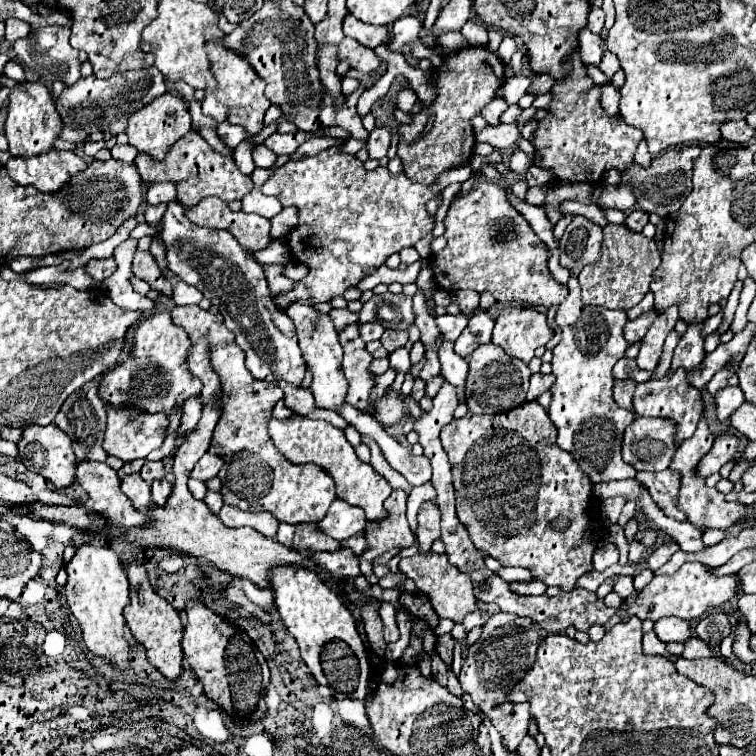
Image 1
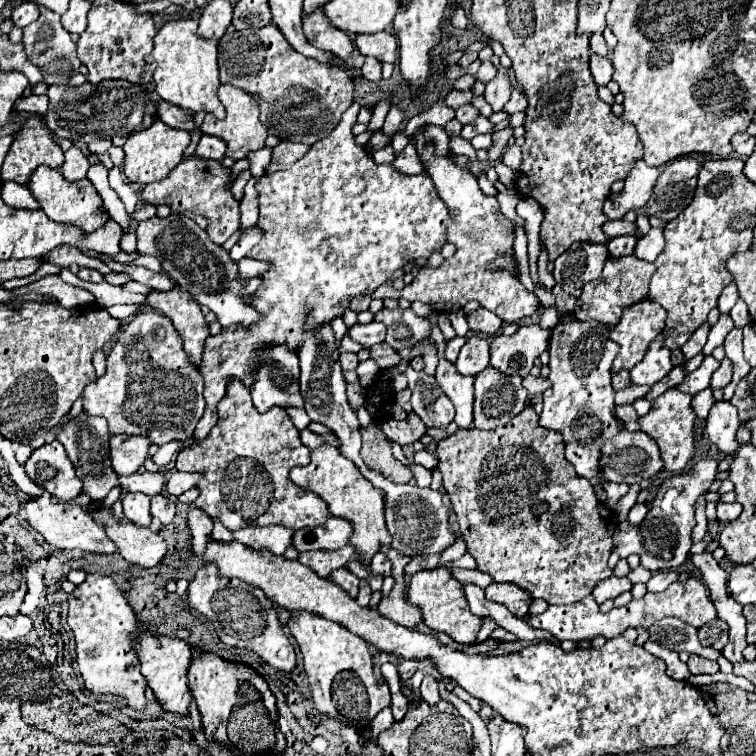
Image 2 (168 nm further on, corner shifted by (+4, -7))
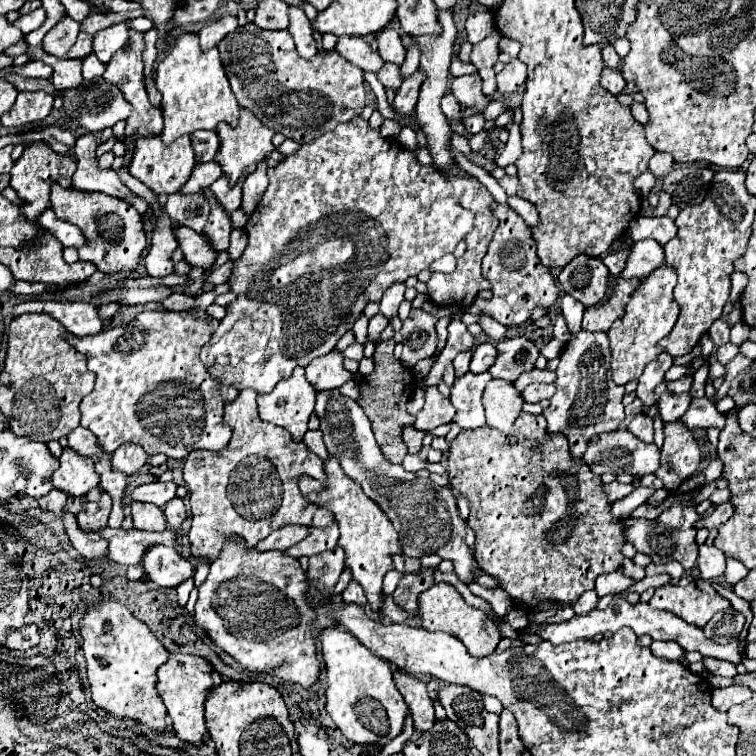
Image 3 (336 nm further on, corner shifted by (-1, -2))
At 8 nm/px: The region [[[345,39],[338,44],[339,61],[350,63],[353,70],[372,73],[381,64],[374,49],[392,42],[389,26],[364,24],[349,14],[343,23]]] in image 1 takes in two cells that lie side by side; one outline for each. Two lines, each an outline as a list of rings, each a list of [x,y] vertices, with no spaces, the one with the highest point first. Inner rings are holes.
[[[352,14],[345,17],[343,32],[345,37],[351,37],[372,50],[379,48],[379,45],[389,45],[393,38],[389,26],[364,24]]]
[[[345,37],[337,47],[339,61],[350,63],[352,69],[357,70],[357,72],[372,73],[381,64],[381,60],[374,50],[352,40],[351,37]]]

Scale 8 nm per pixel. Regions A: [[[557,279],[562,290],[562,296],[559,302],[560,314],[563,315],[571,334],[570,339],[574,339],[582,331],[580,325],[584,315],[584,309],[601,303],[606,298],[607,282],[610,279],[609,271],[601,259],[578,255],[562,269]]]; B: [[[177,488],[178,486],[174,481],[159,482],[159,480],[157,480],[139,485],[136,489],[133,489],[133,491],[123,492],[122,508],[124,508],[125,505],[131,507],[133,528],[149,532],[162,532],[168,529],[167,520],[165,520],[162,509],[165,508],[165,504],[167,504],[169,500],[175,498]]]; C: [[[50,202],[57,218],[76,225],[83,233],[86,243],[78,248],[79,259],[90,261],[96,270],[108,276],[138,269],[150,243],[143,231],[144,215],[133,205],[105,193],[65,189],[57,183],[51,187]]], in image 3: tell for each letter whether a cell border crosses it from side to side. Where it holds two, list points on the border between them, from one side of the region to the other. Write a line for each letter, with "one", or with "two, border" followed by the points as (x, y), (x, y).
A: two, border (562, 294), (570, 294), (586, 307)
B: two, border (129, 505), (134, 501), (148, 502), (161, 510)
C: one

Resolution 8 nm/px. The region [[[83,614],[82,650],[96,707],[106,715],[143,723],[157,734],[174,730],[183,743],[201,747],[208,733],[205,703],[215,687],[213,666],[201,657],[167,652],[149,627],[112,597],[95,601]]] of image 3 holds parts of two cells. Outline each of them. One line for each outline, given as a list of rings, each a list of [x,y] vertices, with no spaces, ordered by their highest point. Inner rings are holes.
[[[103,597],[102,600],[95,601],[95,604],[86,608],[83,614],[80,634],[84,640],[82,650],[85,659],[87,659],[86,675],[88,675],[91,685],[90,692],[93,703],[106,715],[143,723],[149,729],[156,731],[157,734],[170,731],[170,717],[156,689],[158,667],[165,664],[170,654],[165,646],[156,639],[145,623],[133,617],[129,609],[124,607],[124,604],[112,599],[112,597]]]
[[[184,653],[169,654],[168,660],[157,670],[156,689],[170,717],[171,730],[183,743],[201,747],[208,733],[205,720],[205,703],[213,683],[213,666],[194,655]]]

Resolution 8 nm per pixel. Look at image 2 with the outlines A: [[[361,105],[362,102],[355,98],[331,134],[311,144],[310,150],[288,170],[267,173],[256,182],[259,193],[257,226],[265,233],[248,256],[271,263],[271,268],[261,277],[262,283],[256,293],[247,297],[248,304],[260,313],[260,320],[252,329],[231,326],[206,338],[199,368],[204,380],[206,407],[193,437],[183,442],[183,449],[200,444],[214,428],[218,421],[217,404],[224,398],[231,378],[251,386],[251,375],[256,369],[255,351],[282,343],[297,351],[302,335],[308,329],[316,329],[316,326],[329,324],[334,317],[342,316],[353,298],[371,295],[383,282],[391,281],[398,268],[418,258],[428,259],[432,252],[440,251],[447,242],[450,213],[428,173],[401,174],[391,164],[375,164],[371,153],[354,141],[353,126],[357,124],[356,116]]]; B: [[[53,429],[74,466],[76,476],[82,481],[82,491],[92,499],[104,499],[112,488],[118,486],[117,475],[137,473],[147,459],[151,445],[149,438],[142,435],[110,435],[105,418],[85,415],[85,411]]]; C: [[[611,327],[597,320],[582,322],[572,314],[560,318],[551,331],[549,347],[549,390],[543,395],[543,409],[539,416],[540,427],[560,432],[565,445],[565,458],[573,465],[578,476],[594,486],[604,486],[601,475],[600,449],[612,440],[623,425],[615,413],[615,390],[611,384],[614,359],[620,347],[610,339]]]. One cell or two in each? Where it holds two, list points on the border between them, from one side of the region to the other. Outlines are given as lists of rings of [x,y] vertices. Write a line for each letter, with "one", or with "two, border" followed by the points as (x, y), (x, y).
A: one
B: two, border (111, 435), (108, 438), (109, 460), (111, 468), (116, 475)
C: one

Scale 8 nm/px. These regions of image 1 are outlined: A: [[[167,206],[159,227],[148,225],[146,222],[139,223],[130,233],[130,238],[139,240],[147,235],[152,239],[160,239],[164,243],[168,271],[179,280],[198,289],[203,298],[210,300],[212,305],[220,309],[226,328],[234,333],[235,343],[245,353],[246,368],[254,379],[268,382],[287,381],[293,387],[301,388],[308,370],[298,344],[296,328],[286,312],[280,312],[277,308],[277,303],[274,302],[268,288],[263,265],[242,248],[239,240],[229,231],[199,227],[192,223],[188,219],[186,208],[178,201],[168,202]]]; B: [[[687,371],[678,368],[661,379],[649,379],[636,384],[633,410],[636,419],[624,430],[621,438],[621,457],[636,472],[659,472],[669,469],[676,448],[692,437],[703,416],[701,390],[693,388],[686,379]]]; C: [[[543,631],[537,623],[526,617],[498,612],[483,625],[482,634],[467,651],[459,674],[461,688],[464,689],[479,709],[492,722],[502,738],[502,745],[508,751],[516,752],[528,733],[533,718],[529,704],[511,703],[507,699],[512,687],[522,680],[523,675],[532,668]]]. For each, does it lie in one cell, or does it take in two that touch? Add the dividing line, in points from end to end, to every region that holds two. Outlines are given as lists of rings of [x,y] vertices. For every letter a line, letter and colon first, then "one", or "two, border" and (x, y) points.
A: one
B: two, border (637, 416), (668, 418), (675, 426), (672, 440), (676, 447)
C: one

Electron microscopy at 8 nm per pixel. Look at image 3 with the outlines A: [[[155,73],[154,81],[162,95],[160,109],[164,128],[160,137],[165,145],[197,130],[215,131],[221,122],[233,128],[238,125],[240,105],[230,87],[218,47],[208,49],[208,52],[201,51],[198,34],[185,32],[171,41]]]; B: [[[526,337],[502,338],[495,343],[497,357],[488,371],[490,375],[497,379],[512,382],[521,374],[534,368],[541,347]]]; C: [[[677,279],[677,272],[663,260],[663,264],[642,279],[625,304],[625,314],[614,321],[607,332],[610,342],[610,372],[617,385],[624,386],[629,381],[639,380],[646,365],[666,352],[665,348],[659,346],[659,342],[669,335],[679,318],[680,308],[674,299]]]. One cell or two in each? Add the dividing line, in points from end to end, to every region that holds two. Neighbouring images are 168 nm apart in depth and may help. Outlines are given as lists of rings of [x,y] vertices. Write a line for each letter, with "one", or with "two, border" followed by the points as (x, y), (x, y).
A: one
B: one
C: one

